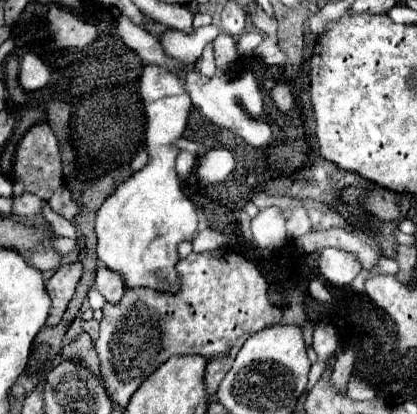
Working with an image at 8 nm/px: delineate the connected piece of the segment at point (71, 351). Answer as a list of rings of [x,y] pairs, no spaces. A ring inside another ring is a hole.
[[[83,333],[79,339],[69,343],[63,351],[65,351],[65,359],[79,359],[83,365],[91,367],[91,371],[99,373],[99,361],[95,355],[95,345],[89,339],[89,335]]]

